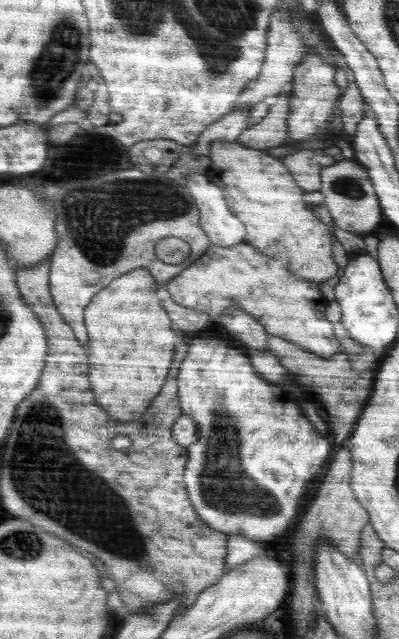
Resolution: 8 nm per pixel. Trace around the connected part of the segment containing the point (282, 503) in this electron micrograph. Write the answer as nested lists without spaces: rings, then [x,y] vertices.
[[[194,338],[180,367],[179,400],[182,413],[192,415],[198,438],[188,447],[188,464],[184,480],[188,498],[198,518],[212,530],[226,535],[236,534],[264,544],[282,534],[298,514],[308,482],[326,464],[332,444],[322,438],[302,413],[301,404],[280,385],[258,378],[242,350],[230,348],[220,338]]]

